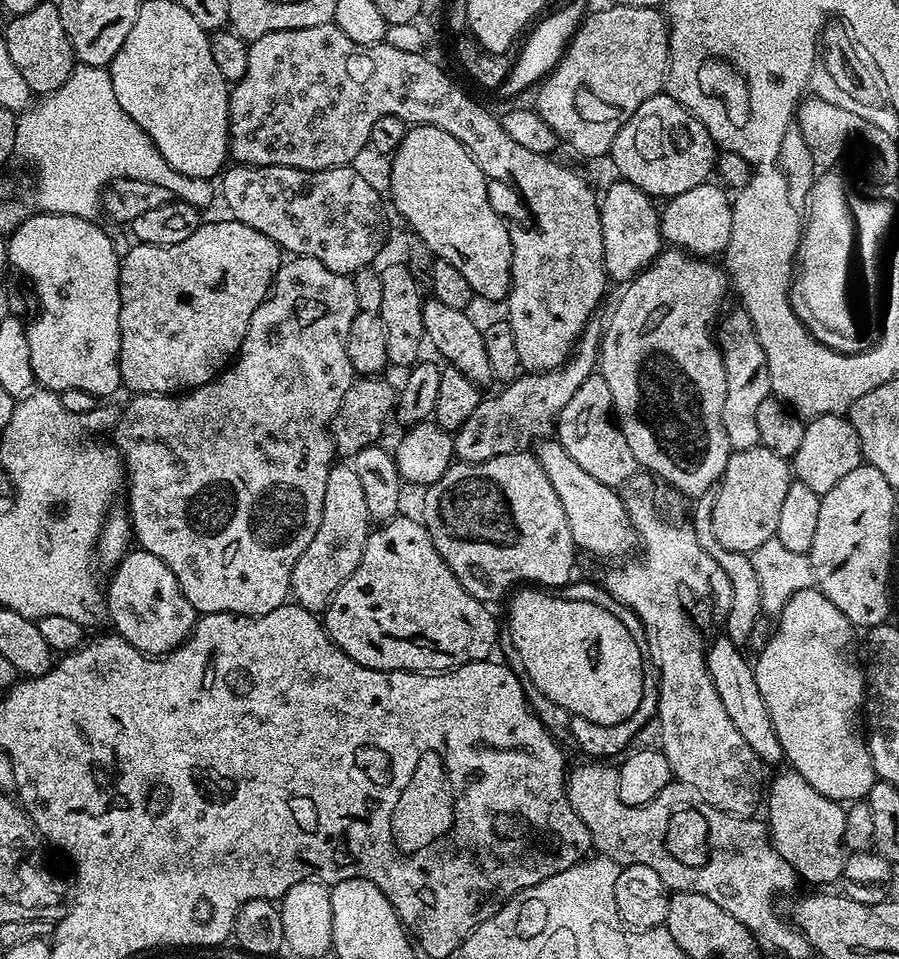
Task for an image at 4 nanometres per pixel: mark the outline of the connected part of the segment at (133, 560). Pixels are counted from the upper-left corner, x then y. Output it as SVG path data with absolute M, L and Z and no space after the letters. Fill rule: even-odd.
M143 550L129 551L115 568L111 569L112 581L106 584L108 618L115 635L121 636L130 646L137 648L145 656L164 656L173 652L192 632L198 619L194 606L182 594L178 578L154 554Z

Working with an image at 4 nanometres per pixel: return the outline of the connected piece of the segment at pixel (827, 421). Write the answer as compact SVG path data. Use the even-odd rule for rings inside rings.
M844 414L811 417L804 425L802 443L790 458L790 467L795 479L801 480L810 490L825 496L850 470L854 470L862 463L860 439L854 430L851 419Z

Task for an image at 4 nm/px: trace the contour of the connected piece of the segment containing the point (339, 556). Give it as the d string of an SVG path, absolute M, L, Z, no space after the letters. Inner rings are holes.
M333 463L330 474L326 478L326 498L322 506L322 522L318 522L318 530L314 534L310 546L306 546L306 550L302 550L298 562L294 562L291 599L295 603L301 604L306 610L317 614L323 613L332 601L332 596L338 590L338 586L342 586L342 582L346 582L346 578L350 578L350 574L354 574L354 570L362 558L362 550L368 541L369 531L370 521L366 510L366 498L358 474L354 474L351 463Z

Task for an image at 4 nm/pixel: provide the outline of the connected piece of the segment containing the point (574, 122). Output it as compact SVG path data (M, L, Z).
M613 3L613 8L600 8L597 12L589 11L581 20L579 28L573 34L571 43L565 49L563 56L557 62L555 68L542 80L536 96L534 107L540 113L541 118L555 130L557 137L568 139L568 144L580 156L604 156L607 157L612 150L614 138L618 138L618 130L622 130L624 123L638 110L646 98L661 95L666 84L668 75L668 22L663 11L654 8L639 8L638 6L622 6L620 3Z

